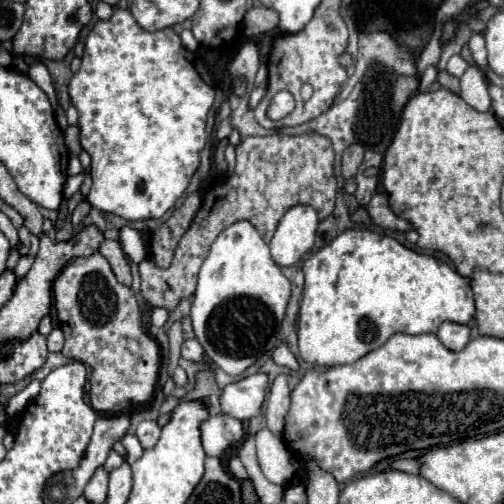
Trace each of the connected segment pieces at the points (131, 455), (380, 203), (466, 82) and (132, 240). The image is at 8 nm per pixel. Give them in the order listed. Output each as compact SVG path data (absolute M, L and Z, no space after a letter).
M126 434L124 438L122 438L122 444L124 444L124 448L126 448L126 452L128 452L128 462L130 464L134 464L142 454L144 454L144 448L140 446L140 442L138 442L138 438L134 436L134 434Z
M378 192L374 194L374 198L370 200L370 204L366 206L370 218L380 226L380 228L386 228L386 230L394 230L394 232L404 232L404 230L410 230L412 224L398 218L390 208L388 208L388 196L384 192Z
M470 66L464 76L460 78L460 96L464 98L466 104L470 104L478 112L488 112L490 110L490 96L488 88L484 84L484 76L476 66Z
M124 226L120 230L120 244L122 244L122 250L132 258L132 262L140 264L140 260L146 258L146 248L144 248L142 236L134 228Z

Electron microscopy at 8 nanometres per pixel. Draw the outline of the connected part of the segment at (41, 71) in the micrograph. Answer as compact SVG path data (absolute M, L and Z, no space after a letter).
M34 62L34 64L30 64L30 68L28 68L28 76L32 76L32 80L48 94L48 98L50 98L54 110L56 110L56 94L54 94L54 86L52 86L48 68L46 68L42 62Z

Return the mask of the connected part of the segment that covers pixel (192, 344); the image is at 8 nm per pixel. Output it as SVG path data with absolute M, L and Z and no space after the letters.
M196 338L186 340L182 344L182 358L190 360L190 362L196 362L196 364L204 362L204 348L200 346L200 342L196 342Z

